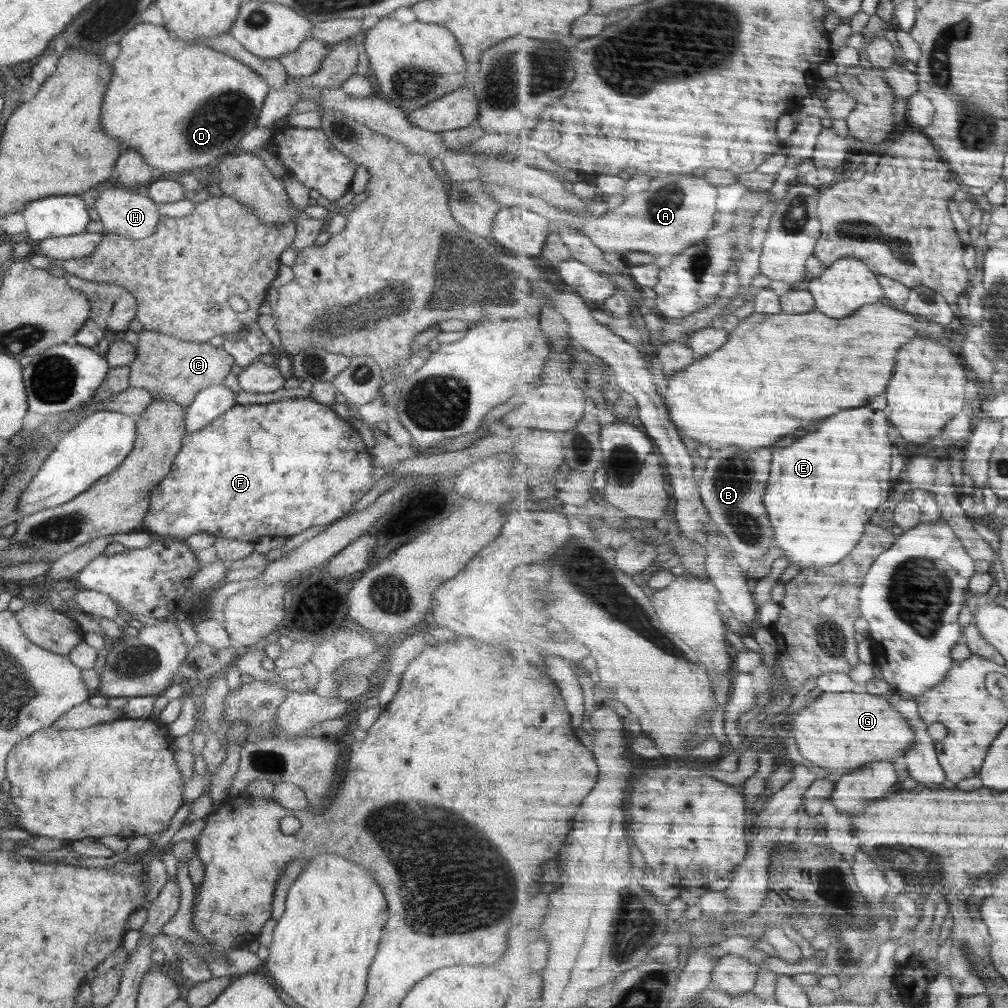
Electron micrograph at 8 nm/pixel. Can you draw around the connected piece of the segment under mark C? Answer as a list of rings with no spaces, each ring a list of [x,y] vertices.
[[[143,329],[138,337],[137,356],[129,364],[129,386],[146,389],[153,398],[172,400],[184,409],[194,400],[200,389],[223,384],[235,364],[230,354],[207,342],[180,340],[148,329]]]

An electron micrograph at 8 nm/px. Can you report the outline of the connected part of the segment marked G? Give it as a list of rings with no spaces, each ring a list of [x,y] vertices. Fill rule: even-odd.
[[[861,689],[839,694],[823,693],[815,701],[810,701],[799,714],[792,724],[800,753],[804,759],[835,775],[847,775],[852,772],[852,766],[860,768],[874,760],[896,760],[900,752],[916,743],[916,730],[893,708],[888,697],[872,695]]]

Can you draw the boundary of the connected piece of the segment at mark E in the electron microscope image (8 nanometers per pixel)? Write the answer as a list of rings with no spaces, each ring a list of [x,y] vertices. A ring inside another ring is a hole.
[[[862,406],[862,408],[852,408],[852,410],[844,410],[828,420],[824,420],[822,430],[818,430],[816,434],[810,434],[802,440],[798,440],[796,444],[788,446],[788,448],[776,448],[776,462],[772,462],[772,488],[768,488],[768,512],[772,512],[772,524],[776,528],[776,547],[784,550],[784,556],[792,560],[792,566],[804,566],[804,568],[812,568],[812,566],[830,566],[830,564],[838,564],[842,562],[862,540],[868,522],[872,520],[872,516],[878,512],[878,508],[883,506],[890,498],[892,488],[892,440],[888,436],[891,424],[888,424],[888,418],[882,410],[874,410],[870,406]]]

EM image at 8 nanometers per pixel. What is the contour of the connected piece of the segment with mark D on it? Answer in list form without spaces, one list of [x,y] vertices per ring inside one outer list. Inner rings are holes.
[[[142,22],[120,37],[120,56],[102,102],[102,128],[108,136],[120,140],[125,149],[136,150],[152,169],[182,175],[203,169],[216,158],[242,153],[238,142],[256,127],[270,88],[239,60],[202,43],[172,38],[172,32],[166,30],[163,25]]]

